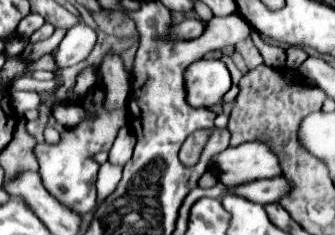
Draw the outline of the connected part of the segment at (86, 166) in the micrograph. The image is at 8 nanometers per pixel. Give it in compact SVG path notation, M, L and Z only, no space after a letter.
M100 85L92 87L88 91L88 95L82 99L82 105L88 111L98 113L96 119L82 121L74 129L64 131L62 141L58 145L38 143L36 151L34 151L38 157L38 163L40 163L38 173L44 181L44 187L48 187L48 191L52 191L52 195L56 195L56 199L60 199L60 203L72 207L74 211L80 211L80 215L92 211L96 205L96 175L98 175L100 165L92 159L92 155L98 151L110 151L110 147L118 135L118 129L124 127L128 121L126 111L104 111L102 101L104 101L104 89Z

